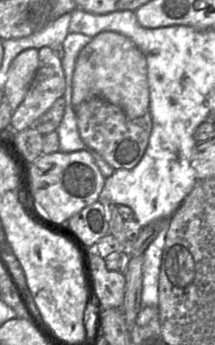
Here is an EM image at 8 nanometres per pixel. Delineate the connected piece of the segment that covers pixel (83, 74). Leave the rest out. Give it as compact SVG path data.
M114 31L101 32L92 37L79 52L72 78L72 105L77 107L92 97L116 105L131 119L141 117L149 111L146 58L127 36Z

